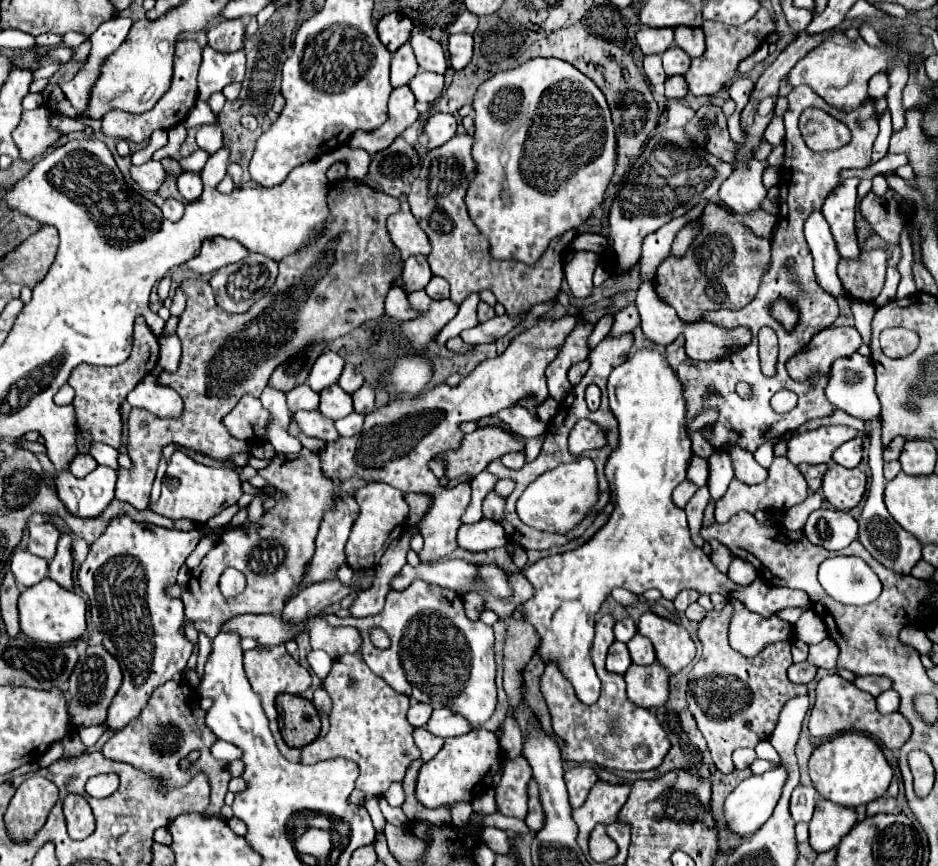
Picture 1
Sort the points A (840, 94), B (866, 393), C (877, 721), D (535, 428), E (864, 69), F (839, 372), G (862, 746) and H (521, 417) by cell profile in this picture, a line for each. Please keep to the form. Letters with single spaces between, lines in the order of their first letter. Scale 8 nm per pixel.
A E
B F
C
D H
G

